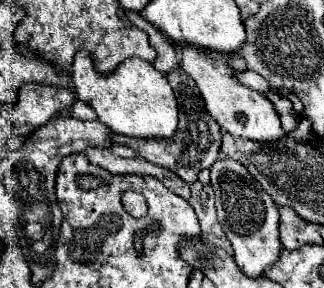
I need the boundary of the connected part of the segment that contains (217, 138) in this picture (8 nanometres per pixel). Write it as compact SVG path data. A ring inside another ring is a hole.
M182 70L170 72L168 82L176 94L178 112L180 112L180 122L178 122L176 134L166 140L164 138L128 138L128 136L116 134L114 144L126 144L126 146L134 148L136 156L146 158L152 164L164 166L164 168L172 170L174 174L178 174L184 182L192 184L198 180L200 170L210 168L214 164L218 150L220 150L222 134L220 134L220 126L208 116L208 112L204 108L204 100L200 100L200 92L198 92L196 84L192 84L192 78L186 76L186 72L182 72Z

